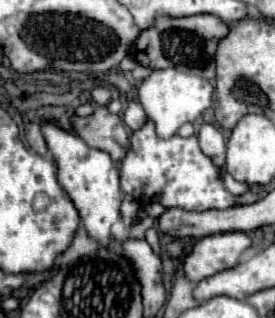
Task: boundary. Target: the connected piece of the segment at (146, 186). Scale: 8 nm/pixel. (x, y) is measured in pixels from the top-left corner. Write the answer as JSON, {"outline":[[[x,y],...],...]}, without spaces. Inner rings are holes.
{"outline":[[[147,121],[139,131],[133,131],[129,139],[129,149],[121,161],[121,189],[139,203],[157,201],[167,209],[179,207],[185,211],[207,211],[241,205],[223,185],[223,167],[217,167],[211,157],[199,149],[199,139],[195,135],[161,139],[155,133],[153,121]]]}

